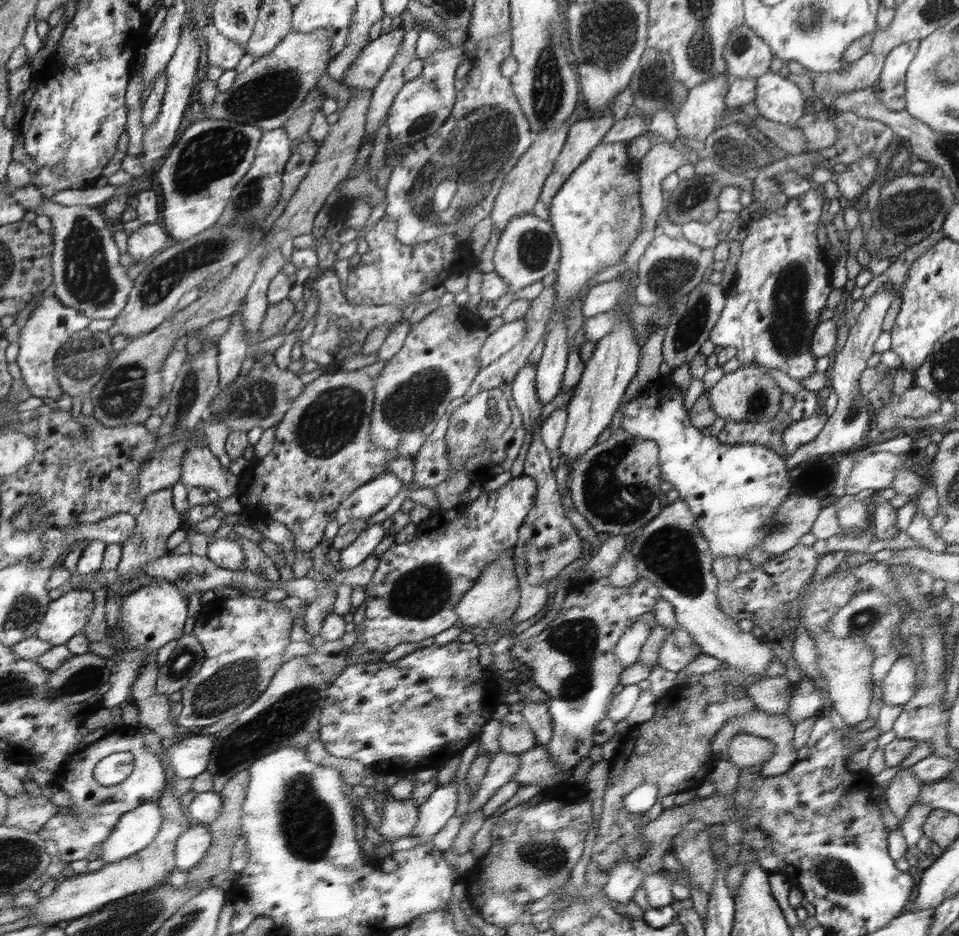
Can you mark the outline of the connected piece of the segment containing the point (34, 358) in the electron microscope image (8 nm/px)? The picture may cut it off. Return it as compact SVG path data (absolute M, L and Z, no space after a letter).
M45 292L42 299L38 299L34 310L30 313L28 321L21 327L16 342L19 352L15 363L20 367L23 382L30 390L31 396L38 398L60 398L63 394L58 382L54 359L74 334L87 328L90 318L81 311L66 306L52 292Z

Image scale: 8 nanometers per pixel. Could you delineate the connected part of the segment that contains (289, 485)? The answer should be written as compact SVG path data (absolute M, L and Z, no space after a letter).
M377 361L352 372L324 373L307 384L284 420L275 426L277 429L274 447L266 457L254 462L250 470L250 484L246 496L251 500L251 506L262 508L266 520L276 520L287 526L295 536L294 554L312 551L324 536L324 528L328 520L331 520L330 514L337 512L341 502L360 486L381 477L387 472L389 462L399 457L396 451L375 445L370 434L376 382L385 366L386 361Z

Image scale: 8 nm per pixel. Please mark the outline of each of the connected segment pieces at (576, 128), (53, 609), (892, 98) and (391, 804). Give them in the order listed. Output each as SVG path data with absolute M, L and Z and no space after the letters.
M608 112L600 118L582 118L570 126L565 147L541 192L541 200L546 206L550 206L551 198L560 190L572 171L586 161L590 152L598 147L614 122L612 114Z
M65 590L60 598L50 602L46 613L42 616L42 621L36 630L38 640L49 642L53 646L65 645L70 638L81 634L88 623L90 615L94 609L94 596L92 592L86 590Z
M915 41L903 42L900 46L892 49L886 57L879 83L872 86L874 98L882 102L888 110L905 110L906 86L904 85L906 72L912 59L916 56L919 43Z
M386 796L378 806L382 816L382 825L378 833L386 840L409 836L415 829L419 806L416 805L413 797L396 800Z

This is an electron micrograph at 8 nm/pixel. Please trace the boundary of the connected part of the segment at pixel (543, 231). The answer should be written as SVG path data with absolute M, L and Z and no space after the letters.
M521 214L501 232L493 262L494 270L507 282L509 291L526 288L555 270L561 258L561 245L553 224L534 214Z

